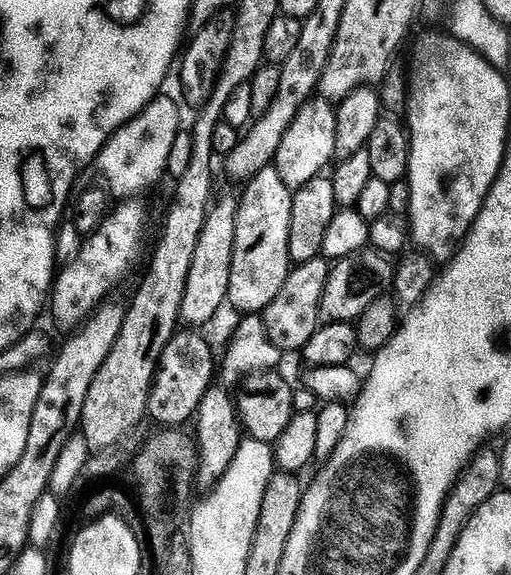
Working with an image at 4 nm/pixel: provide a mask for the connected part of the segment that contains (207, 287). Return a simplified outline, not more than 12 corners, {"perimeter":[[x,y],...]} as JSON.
{"perimeter":[[239,197],[206,215],[181,319],[209,325],[227,303]]}

